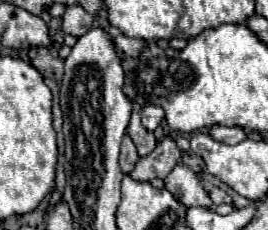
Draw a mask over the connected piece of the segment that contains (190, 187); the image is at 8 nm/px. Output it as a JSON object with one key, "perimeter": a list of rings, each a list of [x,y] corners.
{"perimeter":[[[176,165],[164,181],[165,189],[185,207],[209,207],[209,205],[213,205],[209,195],[201,187],[201,181],[187,166]]]}

